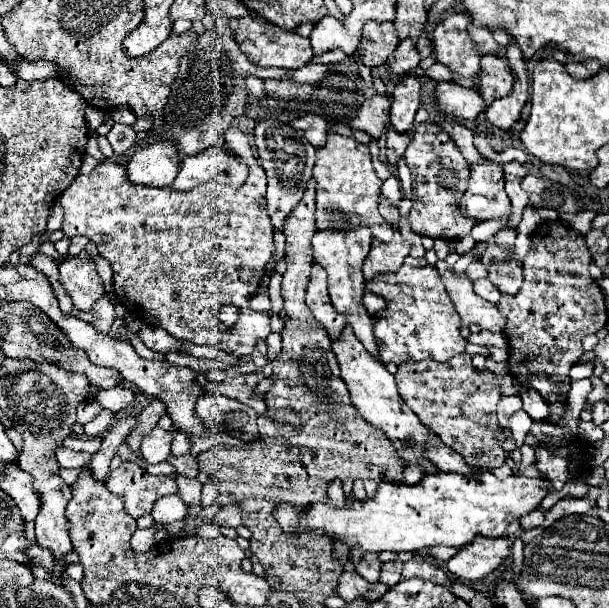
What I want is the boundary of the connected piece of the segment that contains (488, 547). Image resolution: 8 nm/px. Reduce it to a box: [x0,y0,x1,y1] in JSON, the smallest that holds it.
[446,536,510,582]

